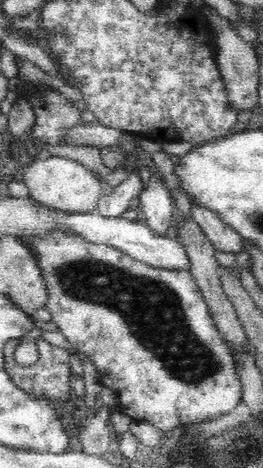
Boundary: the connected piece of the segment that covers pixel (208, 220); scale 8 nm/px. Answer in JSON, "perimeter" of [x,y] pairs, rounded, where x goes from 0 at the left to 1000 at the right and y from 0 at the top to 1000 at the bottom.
{"perimeter":[[[730,438],[726,453],[730,470],[764,485],[772,498],[795,509],[810,521],[817,536],[852,536],[856,541],[890,541],[932,536],[939,519],[924,506],[894,496],[863,476],[833,470],[833,457],[817,451],[798,451],[760,438]]]}

